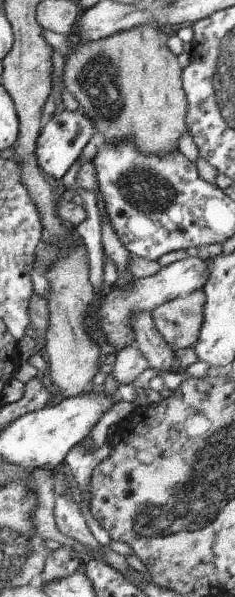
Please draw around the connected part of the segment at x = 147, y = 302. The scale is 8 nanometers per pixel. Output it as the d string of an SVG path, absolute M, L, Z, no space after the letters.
M187 257L162 267L156 274L130 281L125 288L114 284L110 292L103 296L102 305L97 312L96 322L104 332L106 340L122 350L134 344L135 332L131 319L138 313L151 313L157 306L176 297L185 297L195 290L202 289L208 280L209 270L205 260Z

